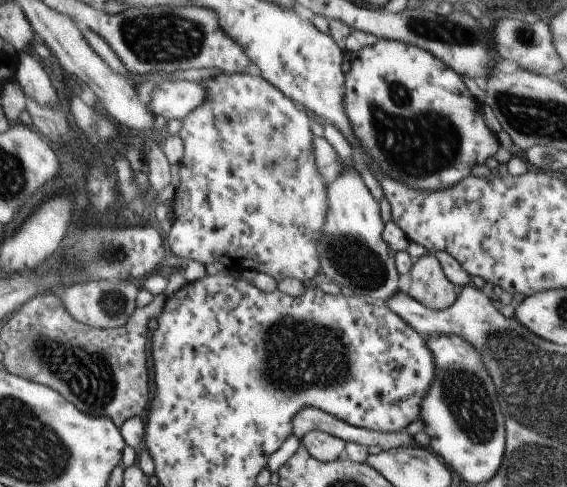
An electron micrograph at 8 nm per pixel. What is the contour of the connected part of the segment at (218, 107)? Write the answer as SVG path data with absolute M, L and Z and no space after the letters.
M222 73L211 80L202 82L205 99L191 114L181 119L181 130L178 132L185 146L183 160L179 164L179 186L173 190L173 214L172 226L169 235L170 249L184 259L195 260L204 266L209 263L219 262L233 274L253 274L264 272L281 280L286 277L295 278L301 283L311 280L320 273L320 252L318 245L324 236L326 217L328 216L328 186L317 167L314 154L313 140L315 138L310 126L312 122L306 112L301 112L285 94L274 88L264 77L241 74Z

